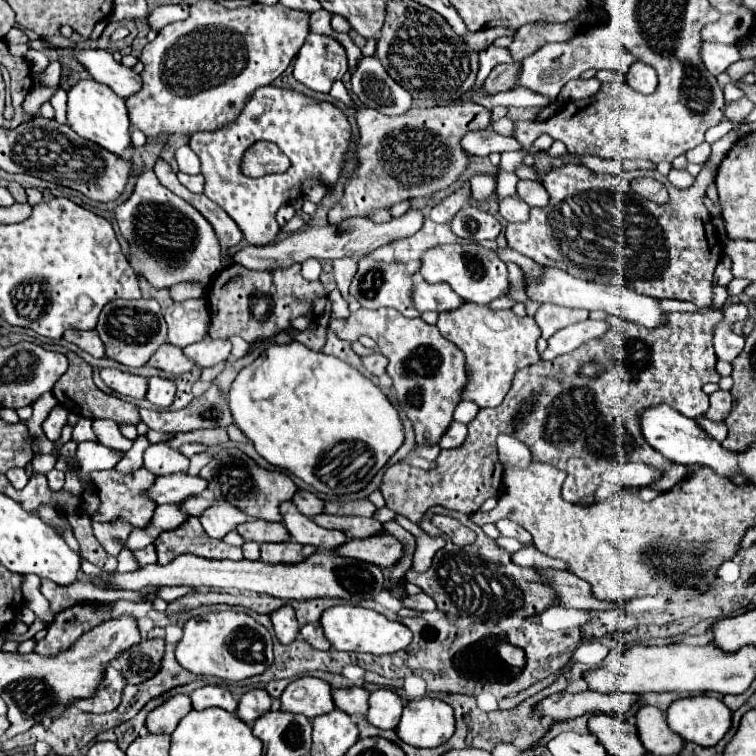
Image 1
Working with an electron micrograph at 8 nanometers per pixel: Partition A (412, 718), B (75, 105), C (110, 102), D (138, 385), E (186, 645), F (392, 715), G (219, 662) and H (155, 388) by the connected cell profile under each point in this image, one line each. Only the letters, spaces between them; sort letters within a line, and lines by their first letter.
A
B C
D
E G
F
H

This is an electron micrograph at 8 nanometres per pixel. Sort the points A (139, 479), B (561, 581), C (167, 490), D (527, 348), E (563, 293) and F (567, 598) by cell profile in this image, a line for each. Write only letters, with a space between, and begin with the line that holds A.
A
B F
C
D
E

